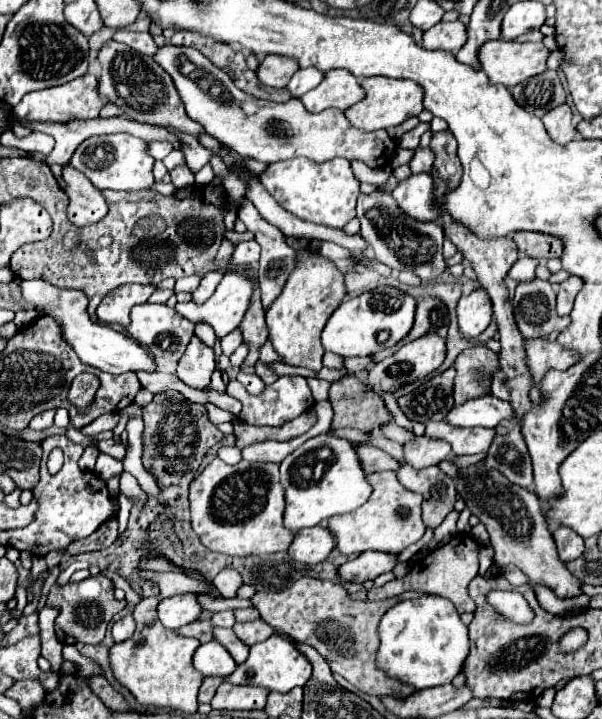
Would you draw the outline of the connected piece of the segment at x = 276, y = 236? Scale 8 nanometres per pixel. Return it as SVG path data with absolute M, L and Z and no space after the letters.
M244 199L240 203L238 219L244 221L244 225L248 227L248 231L254 231L254 239L262 247L260 267L258 267L258 281L260 281L260 301L262 301L262 307L268 309L274 303L274 299L280 295L280 291L282 291L282 287L284 287L284 283L288 279L288 273L294 269L294 255L296 255L296 251L286 245L284 233L278 227L270 225L268 221L264 221L262 215L256 211L256 207L250 201Z

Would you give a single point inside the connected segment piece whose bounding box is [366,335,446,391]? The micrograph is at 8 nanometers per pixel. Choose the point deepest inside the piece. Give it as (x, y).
(419, 358)

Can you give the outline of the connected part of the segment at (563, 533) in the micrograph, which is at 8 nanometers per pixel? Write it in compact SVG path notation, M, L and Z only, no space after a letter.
M562 525L556 527L552 531L552 537L556 541L558 555L560 555L560 559L564 563L568 563L572 559L578 559L582 555L582 551L584 551L584 539L576 531L572 531L570 527L562 527Z

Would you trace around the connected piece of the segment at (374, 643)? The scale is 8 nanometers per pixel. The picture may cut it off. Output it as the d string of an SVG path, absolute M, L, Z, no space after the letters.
M302 577L292 587L282 591L270 593L256 593L252 597L254 607L260 611L262 621L266 621L274 633L286 635L296 643L312 645L330 665L332 673L342 675L348 683L358 687L360 691L384 697L410 697L416 689L390 679L378 665L376 665L376 651L378 651L378 623L382 615L396 605L400 599L386 599L386 601L354 601L348 595L348 589L342 583Z

